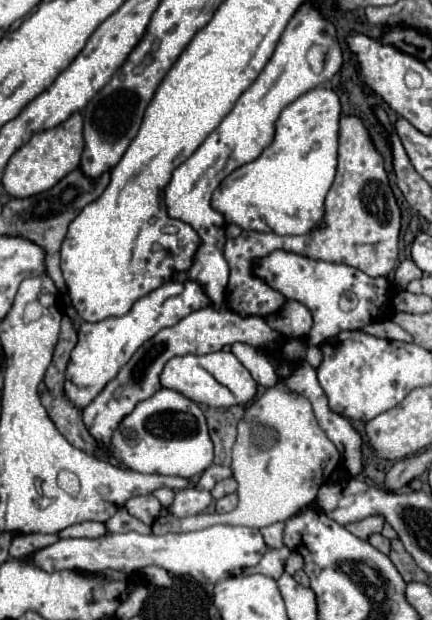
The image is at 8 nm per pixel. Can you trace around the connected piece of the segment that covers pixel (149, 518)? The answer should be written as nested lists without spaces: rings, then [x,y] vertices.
[[[152,494],[136,496],[136,498],[128,500],[128,502],[124,504],[124,508],[128,510],[128,514],[132,514],[134,518],[142,520],[142,522],[148,524],[148,526],[150,526],[150,524],[158,518],[158,514],[162,512],[162,504],[160,504]]]

